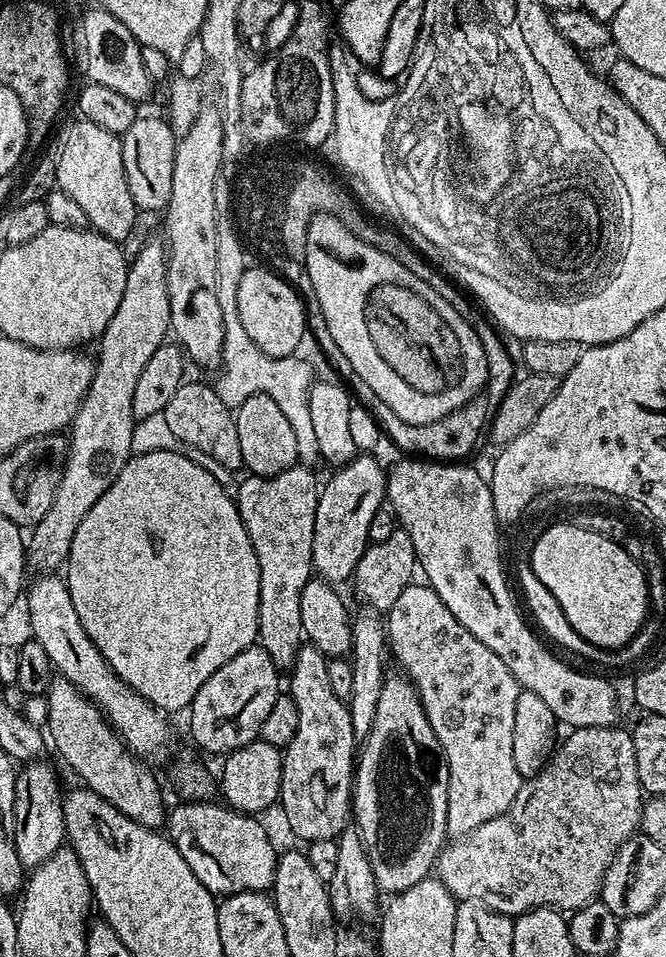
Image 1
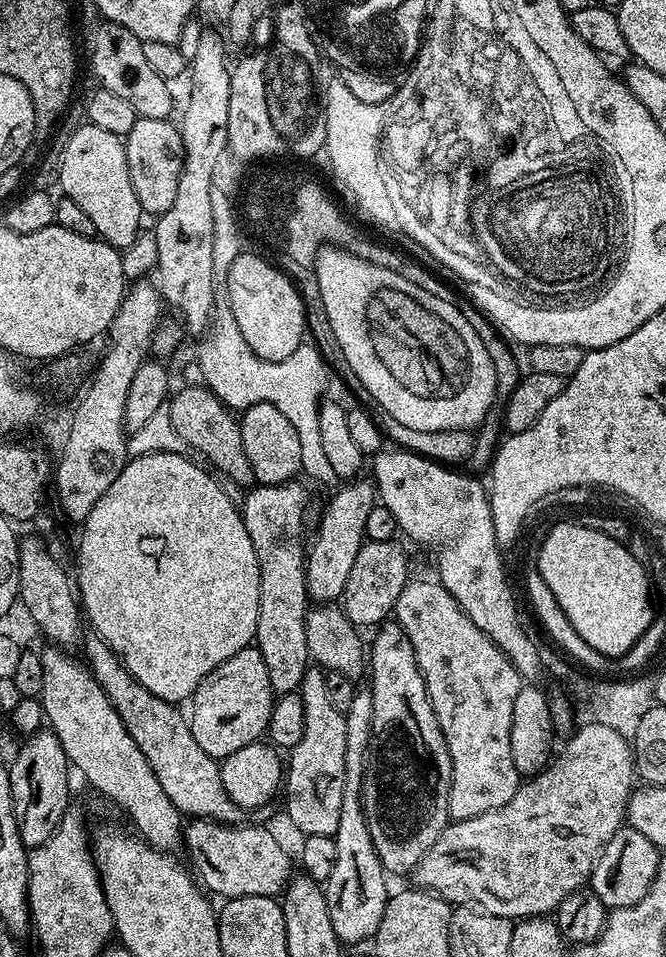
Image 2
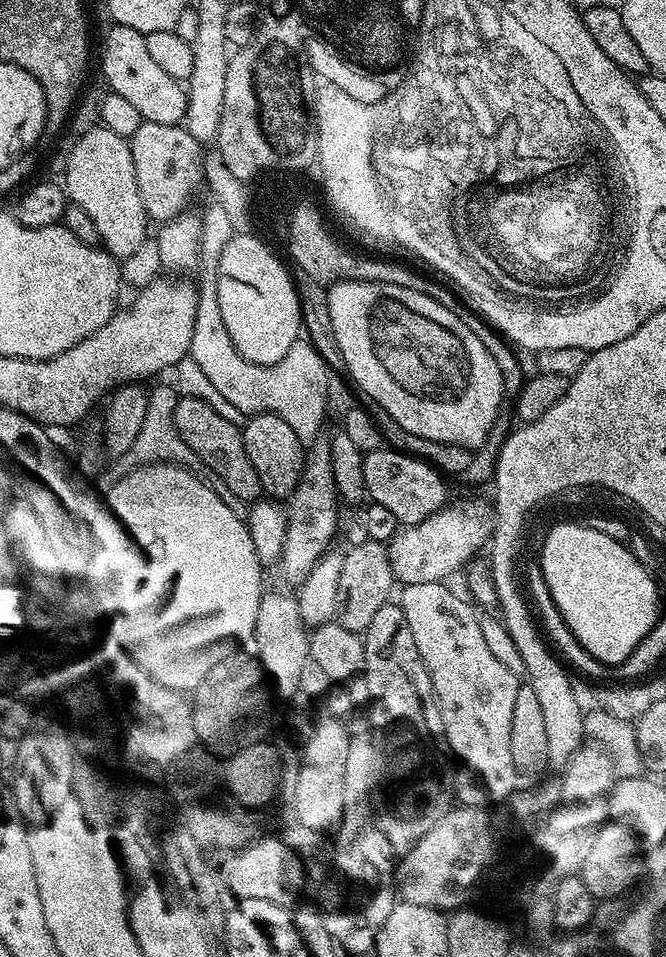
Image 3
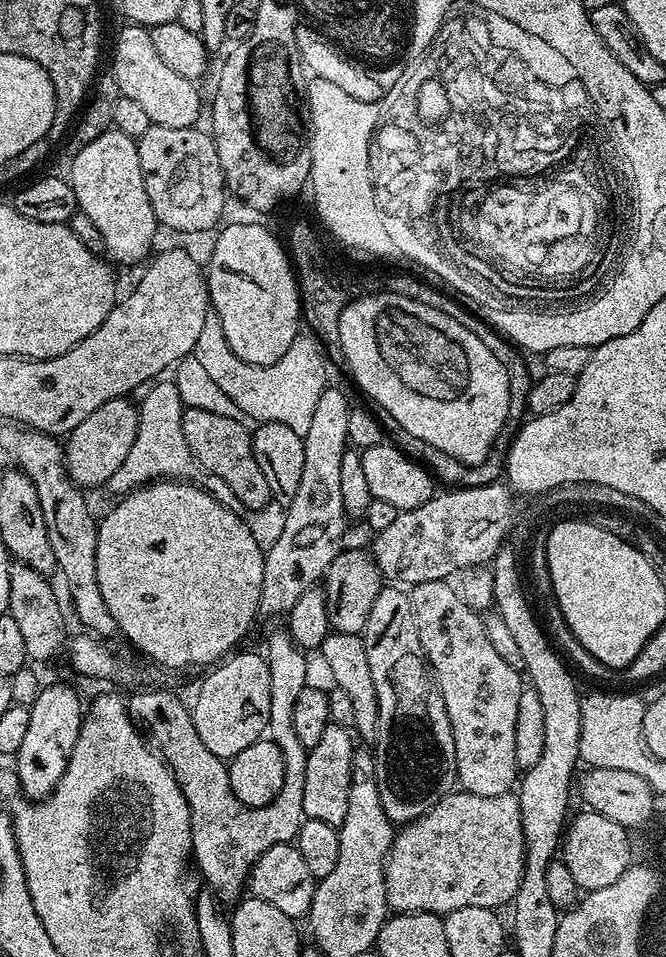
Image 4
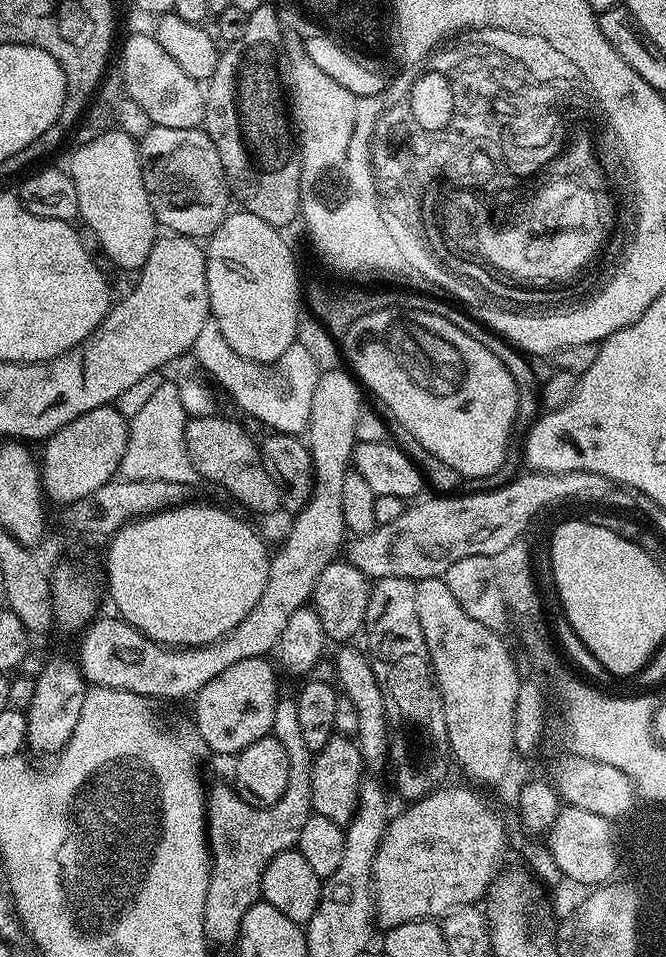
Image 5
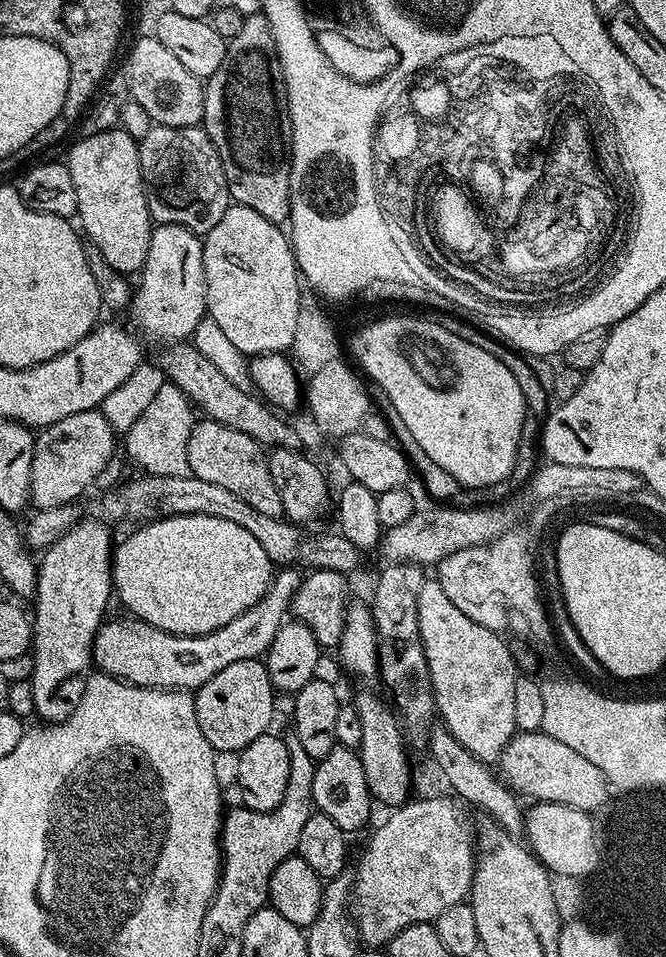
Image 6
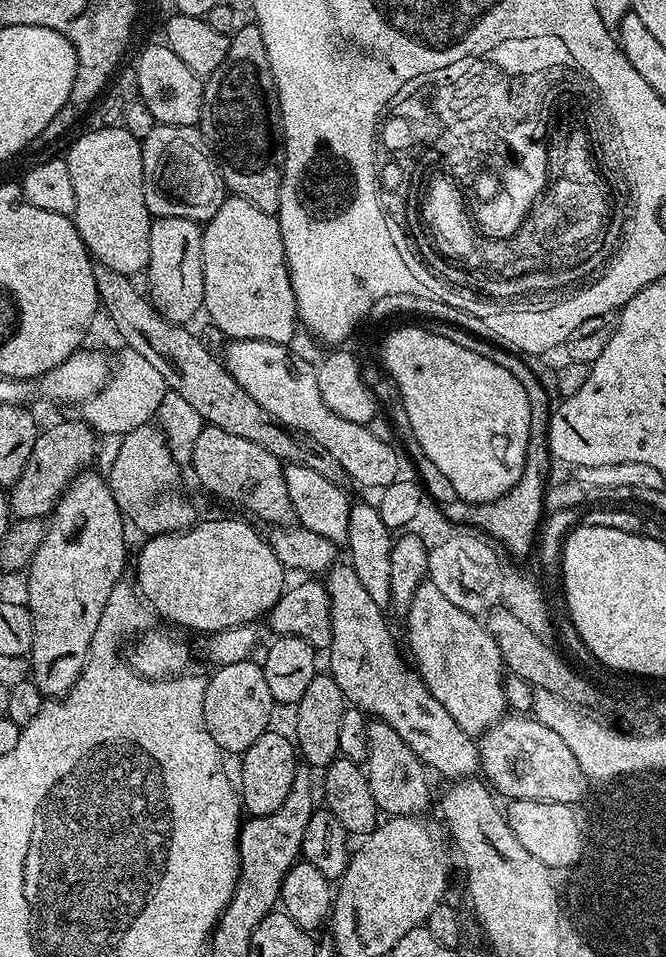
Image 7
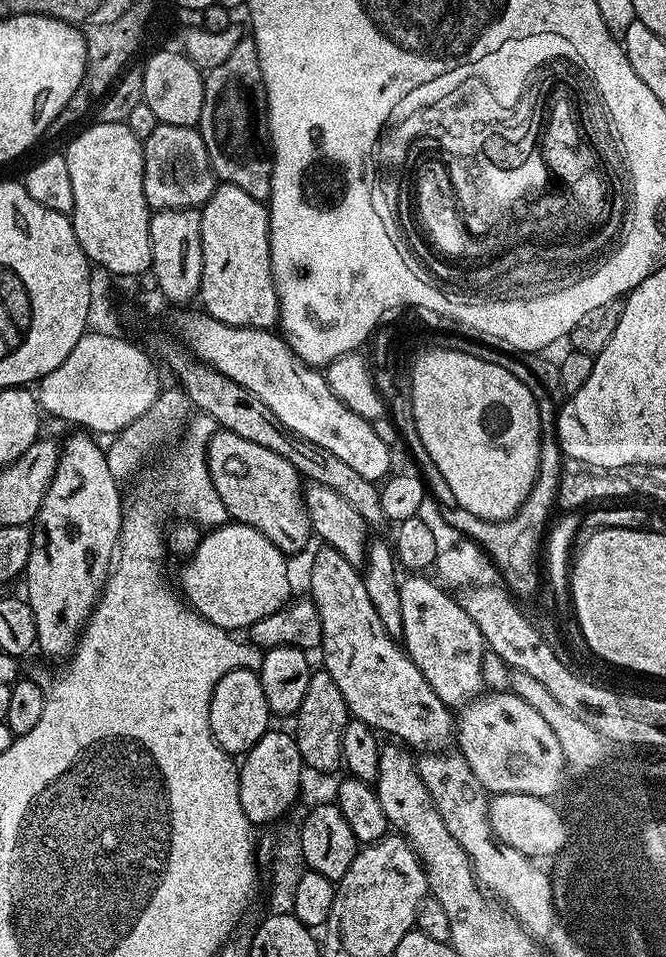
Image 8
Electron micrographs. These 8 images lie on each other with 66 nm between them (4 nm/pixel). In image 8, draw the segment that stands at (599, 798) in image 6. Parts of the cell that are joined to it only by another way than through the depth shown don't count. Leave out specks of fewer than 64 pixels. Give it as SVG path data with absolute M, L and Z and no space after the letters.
M485 691L475 699L469 699L459 712L454 720L454 740L455 743L460 743L459 755L463 756L470 770L474 770L485 792L530 794L552 798L552 795L559 790L560 783L563 782L564 776L566 777L562 746L558 746L558 738L554 738L554 730L550 730L542 714L538 714L538 710L533 710L527 702L522 702L522 698L518 698L515 692Z

